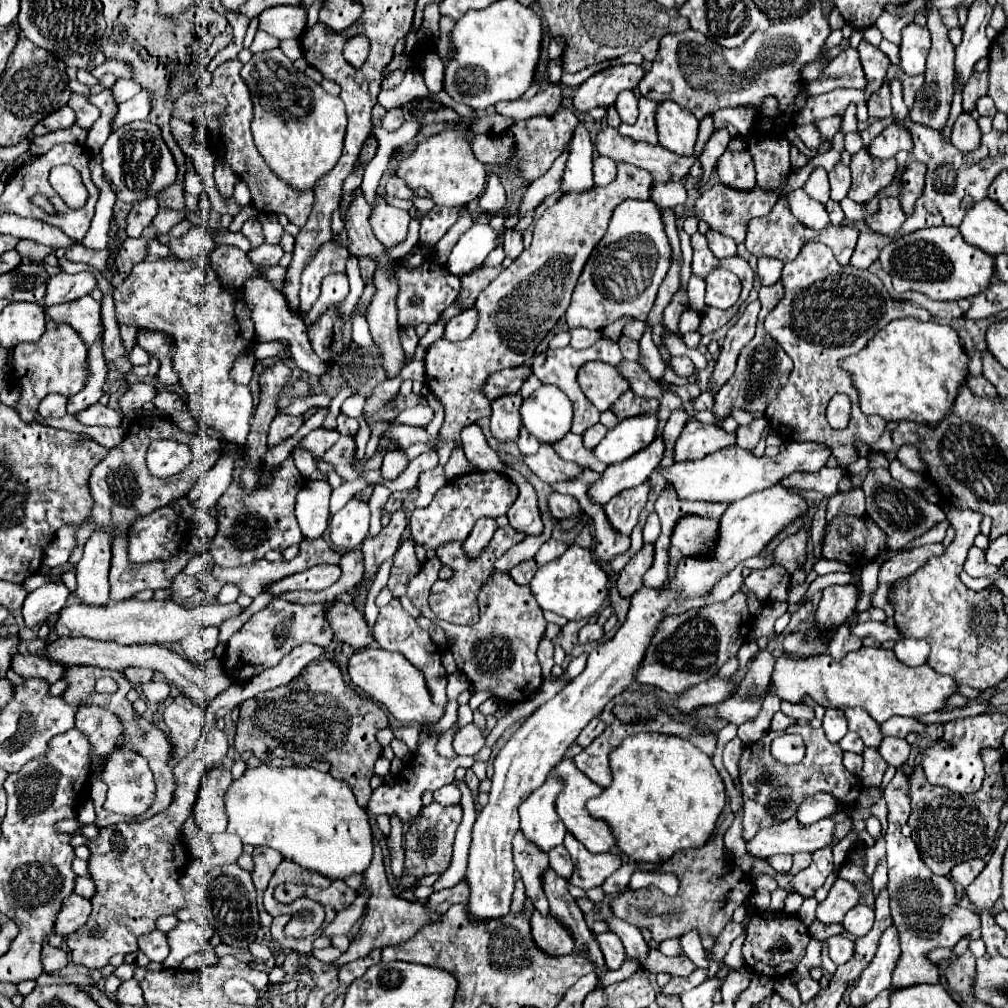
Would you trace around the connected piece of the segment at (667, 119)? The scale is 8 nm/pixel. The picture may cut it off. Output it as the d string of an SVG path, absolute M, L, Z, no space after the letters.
M663 101L657 109L657 131L659 131L659 143L679 155L693 155L699 121L691 111L685 111L685 107Z

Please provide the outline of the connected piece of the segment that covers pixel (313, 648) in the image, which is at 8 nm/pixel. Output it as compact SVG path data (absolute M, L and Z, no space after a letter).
M299 645L277 667L263 671L249 683L233 683L227 691L219 693L213 701L209 701L209 707L205 709L205 725L201 737L197 739L195 751L173 769L173 779L177 783L177 787L173 789L173 803L165 811L153 815L151 819L115 823L105 829L99 829L97 839L87 839L85 845L91 851L89 873L97 891L91 899L93 913L89 915L89 921L67 937L73 963L85 965L89 969L105 967L113 955L127 955L137 951L137 939L155 929L157 917L171 915L177 909L185 907L185 897L177 879L183 875L189 853L181 845L179 835L181 825L191 815L191 809L197 801L201 777L207 771L221 767L221 761L229 749L227 735L215 727L217 717L223 717L245 699L251 699L263 691L289 683L289 679L295 679L309 663L313 663L323 653L325 647L321 645Z

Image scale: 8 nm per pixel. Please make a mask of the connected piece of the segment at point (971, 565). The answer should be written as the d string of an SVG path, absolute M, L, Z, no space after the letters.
M972 546L968 551L965 561L965 573L971 577L991 577L991 573L987 573L987 549L981 550L976 546Z

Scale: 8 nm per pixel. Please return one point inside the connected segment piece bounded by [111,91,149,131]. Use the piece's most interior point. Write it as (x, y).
(137, 108)

